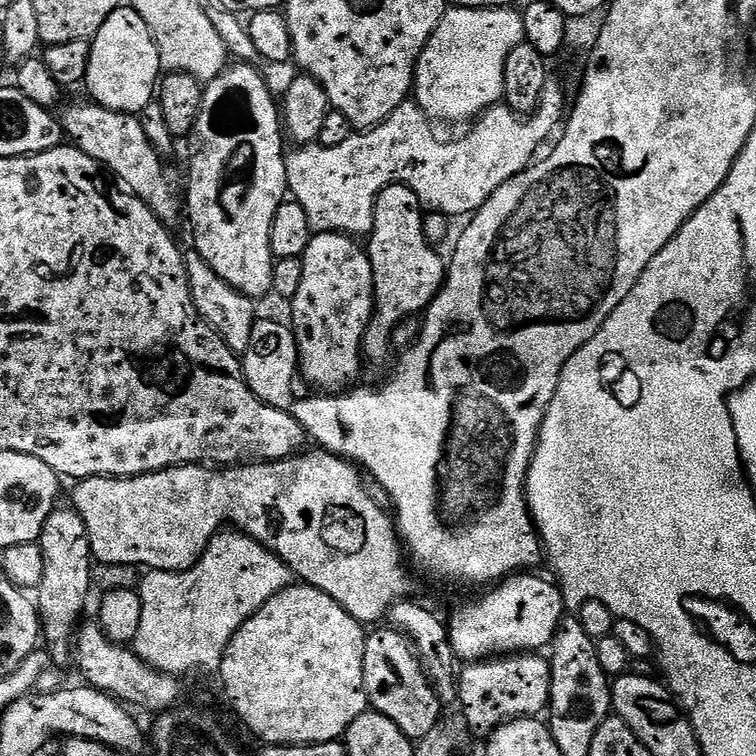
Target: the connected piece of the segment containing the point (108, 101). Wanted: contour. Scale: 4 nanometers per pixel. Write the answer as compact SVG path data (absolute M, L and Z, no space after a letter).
M131 6L116 8L92 39L90 65L84 83L89 97L103 108L139 115L146 105L153 103L161 76L161 58L145 19Z

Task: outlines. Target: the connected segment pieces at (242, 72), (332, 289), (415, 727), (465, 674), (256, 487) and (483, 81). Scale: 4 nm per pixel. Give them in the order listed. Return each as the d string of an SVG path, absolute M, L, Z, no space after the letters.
M236 62L225 68L213 80L207 81L194 133L195 139L200 139L200 145L197 146L196 153L192 156L192 165L188 168L188 180L186 176L186 220L188 216L189 222L192 223L192 240L196 243L193 244L194 250L209 264L218 278L228 283L236 292L251 298L269 295L272 292L274 257L270 246L270 226L274 222L274 214L278 214L278 206L285 203L286 197L289 195L286 162L284 161L286 136L282 131L282 112L278 107L277 97L276 100L272 97L267 82L256 71L257 69L253 65Z
M318 232L306 246L302 257L302 282L298 292L290 300L292 320L290 327L296 334L296 355L298 372L313 384L313 389L323 390L328 394L339 394L353 383L352 379L360 372L364 331L372 318L373 292L371 262L368 253L360 248L353 237L342 232Z
M380 626L367 633L364 641L364 689L371 711L390 718L390 722L394 722L394 726L398 726L398 730L413 742L425 738L440 720L441 701L420 665L415 647L403 632L391 626Z
M534 652L496 654L487 660L468 662L458 672L458 704L464 709L471 731L491 734L508 720L536 718L549 707L551 666Z
M305 451L303 454L290 456L287 460L266 460L250 464L237 464L225 467L223 470L217 470L215 467L205 466L204 464L182 464L178 468L167 468L161 472L147 472L141 476L122 476L119 478L95 476L89 480L81 480L73 487L76 489L72 492L70 504L81 516L82 522L85 523L92 555L101 564L130 564L133 566L145 564L145 569L157 572L185 572L199 562L204 551L208 549L209 540L225 526L231 525L235 531L243 532L245 536L257 540L266 550L274 553L303 583L330 594L330 598L334 598L334 602L342 605L359 624L365 626L379 625L383 621L380 619L384 615L385 619L397 607L396 600L402 599L412 588L412 580L408 577L410 568L406 563L405 549L402 547L402 541L397 533L393 517L389 513L387 516L372 501L371 494L364 489L365 477L362 475L361 469L347 460L341 460L339 456L335 456L332 452L315 451Z
M449 7L445 11L418 58L412 79L414 103L428 115L429 120L445 120L448 124L460 124L463 120L472 122L483 116L487 108L495 108L503 101L506 58L510 58L514 46L525 43L524 17L519 11L512 11L511 7L498 10Z

